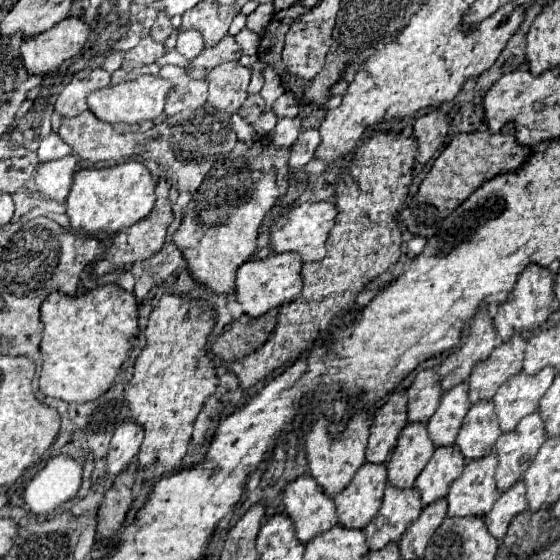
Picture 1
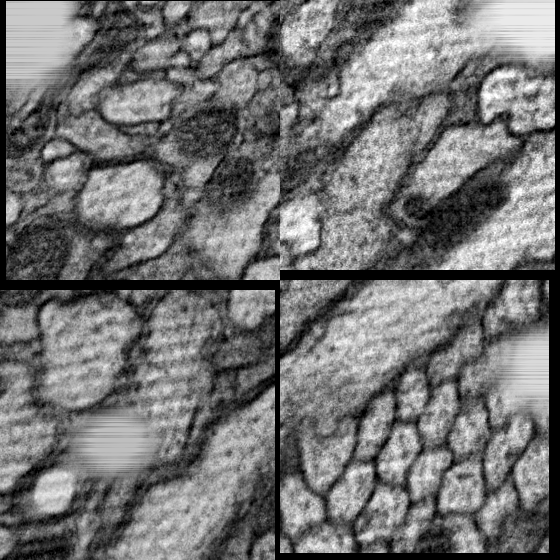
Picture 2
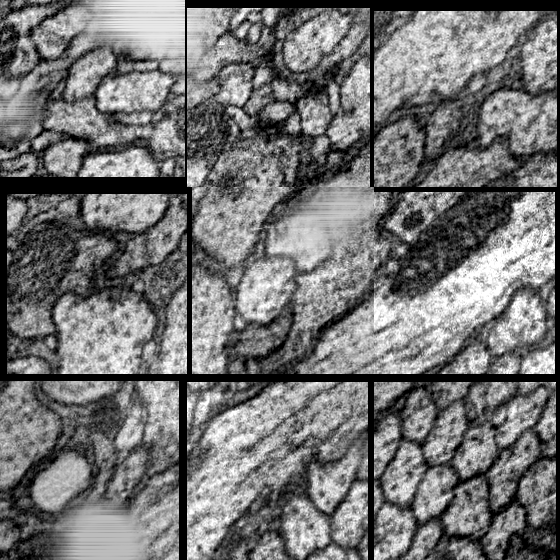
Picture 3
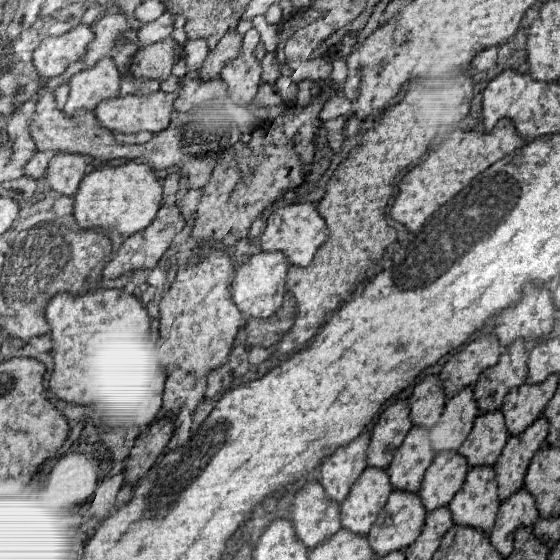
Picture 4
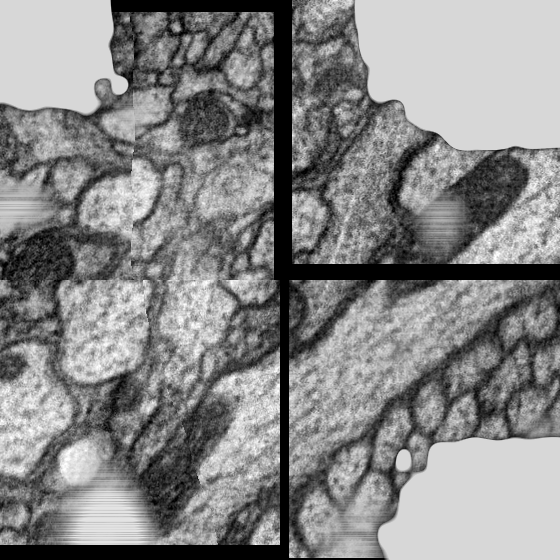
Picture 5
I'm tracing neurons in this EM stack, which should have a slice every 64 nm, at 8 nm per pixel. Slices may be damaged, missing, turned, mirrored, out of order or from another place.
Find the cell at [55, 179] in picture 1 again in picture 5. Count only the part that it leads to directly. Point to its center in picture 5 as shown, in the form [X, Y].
[70, 177]

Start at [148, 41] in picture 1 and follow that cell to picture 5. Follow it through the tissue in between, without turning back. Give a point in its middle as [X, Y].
[159, 56]

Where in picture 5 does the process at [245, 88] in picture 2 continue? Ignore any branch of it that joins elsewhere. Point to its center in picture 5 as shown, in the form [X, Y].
[243, 68]

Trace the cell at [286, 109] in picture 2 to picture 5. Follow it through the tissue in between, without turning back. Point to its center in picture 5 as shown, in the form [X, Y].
[306, 66]

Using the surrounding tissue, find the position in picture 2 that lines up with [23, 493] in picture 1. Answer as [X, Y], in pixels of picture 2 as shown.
[17, 503]

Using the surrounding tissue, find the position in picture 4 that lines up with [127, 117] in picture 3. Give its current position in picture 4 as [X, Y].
[125, 137]

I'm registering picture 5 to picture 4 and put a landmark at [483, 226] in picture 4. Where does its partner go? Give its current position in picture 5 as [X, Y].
[490, 211]

